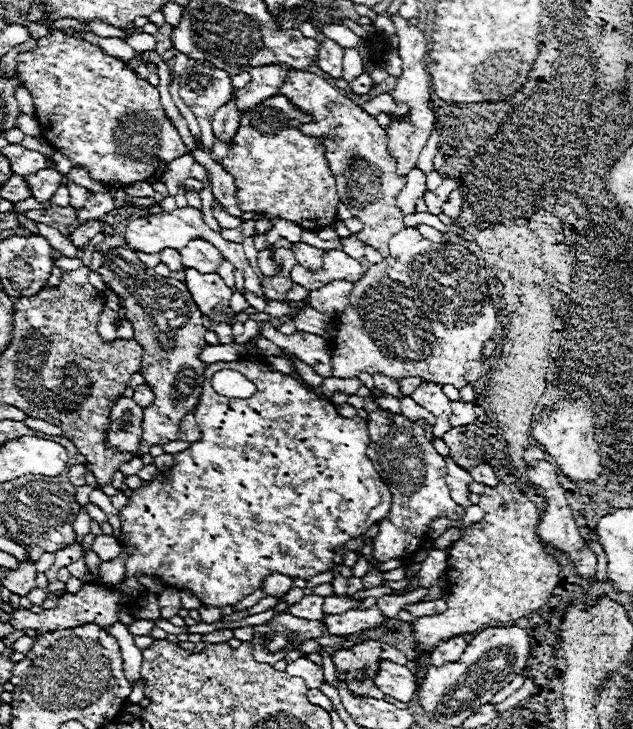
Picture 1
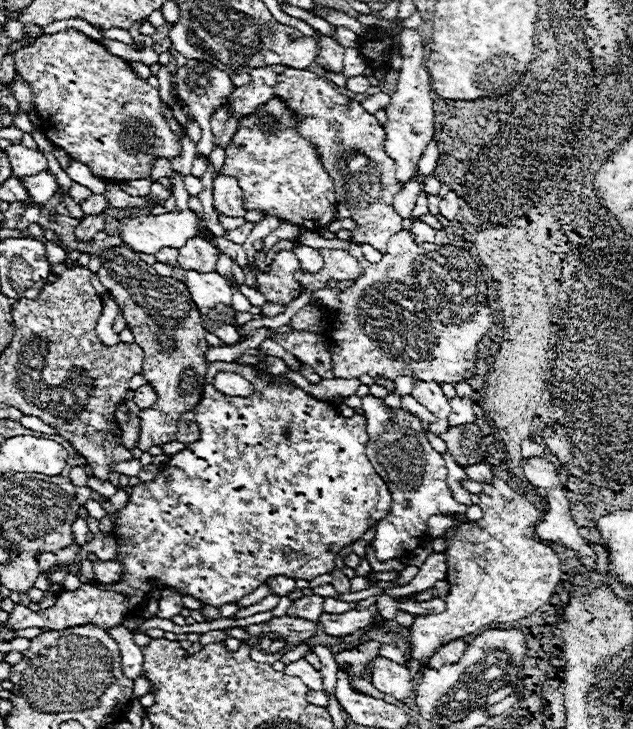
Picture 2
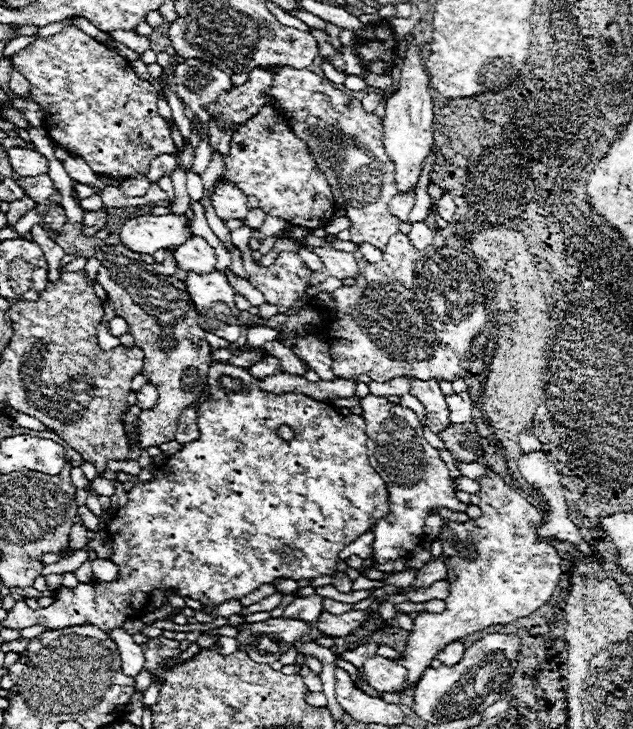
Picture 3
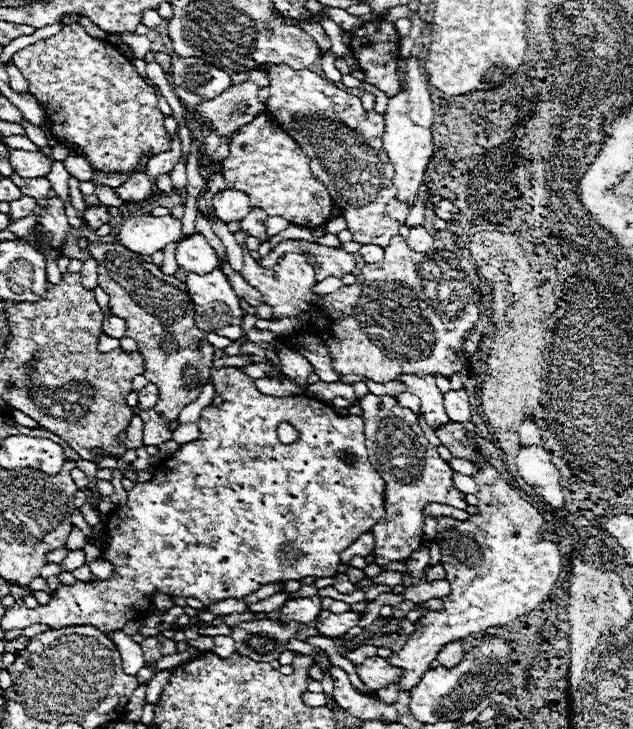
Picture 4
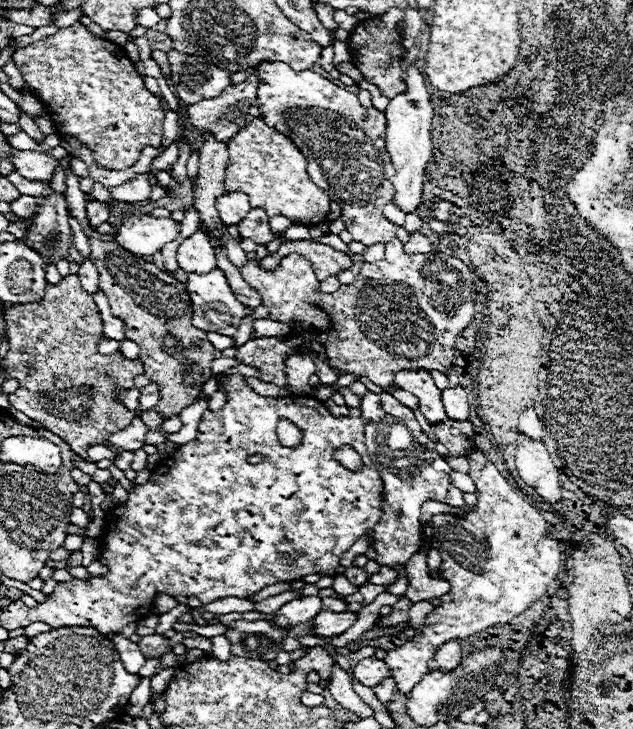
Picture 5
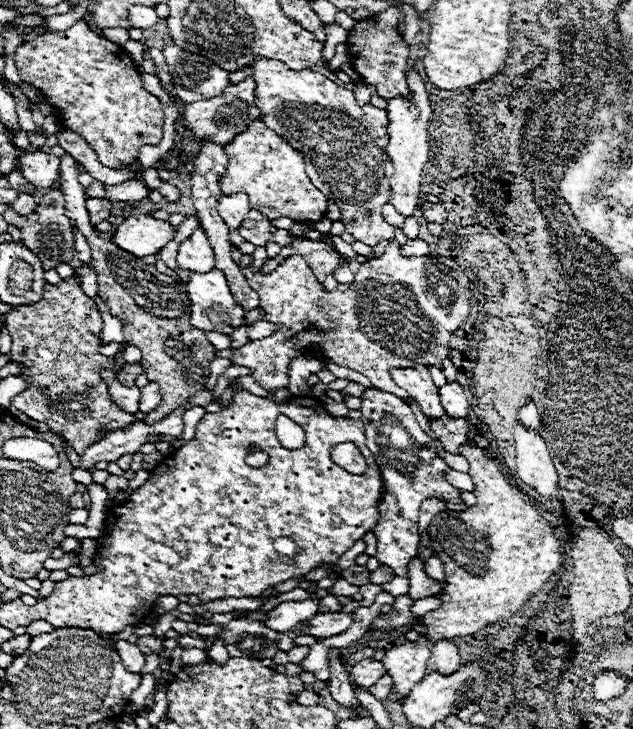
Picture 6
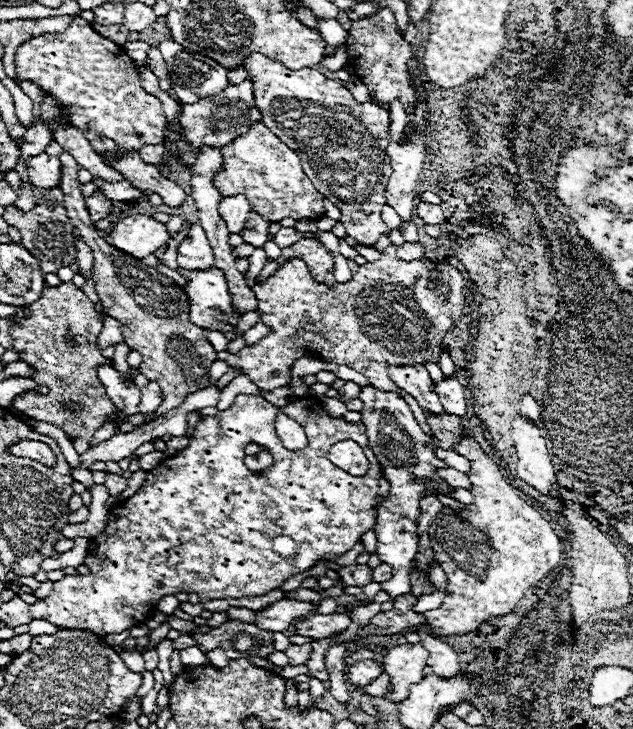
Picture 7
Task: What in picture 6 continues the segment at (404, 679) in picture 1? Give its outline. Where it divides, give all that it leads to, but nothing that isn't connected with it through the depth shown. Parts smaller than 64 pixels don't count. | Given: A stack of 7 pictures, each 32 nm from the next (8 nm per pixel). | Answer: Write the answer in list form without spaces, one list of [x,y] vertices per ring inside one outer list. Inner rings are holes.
[[[368,658],[368,660],[360,660],[350,668],[350,678],[356,686],[372,686],[382,674],[386,674],[386,668],[382,662]]]

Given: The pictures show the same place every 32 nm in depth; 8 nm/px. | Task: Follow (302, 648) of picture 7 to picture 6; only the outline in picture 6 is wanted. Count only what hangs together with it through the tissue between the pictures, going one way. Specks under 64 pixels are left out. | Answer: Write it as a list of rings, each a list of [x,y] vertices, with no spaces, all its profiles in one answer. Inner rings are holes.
[[[294,646],[286,654],[288,654],[288,658],[290,658],[292,664],[300,664],[308,656],[308,652],[310,652],[310,646]]]

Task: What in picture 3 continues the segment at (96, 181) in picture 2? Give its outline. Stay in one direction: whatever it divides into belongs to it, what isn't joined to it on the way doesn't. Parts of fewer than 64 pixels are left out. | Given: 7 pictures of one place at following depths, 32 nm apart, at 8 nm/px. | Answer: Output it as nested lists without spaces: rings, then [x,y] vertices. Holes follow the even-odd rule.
[[[70,155],[64,161],[64,167],[72,179],[92,186],[92,188],[95,188],[96,193],[101,192],[106,187],[82,158]]]

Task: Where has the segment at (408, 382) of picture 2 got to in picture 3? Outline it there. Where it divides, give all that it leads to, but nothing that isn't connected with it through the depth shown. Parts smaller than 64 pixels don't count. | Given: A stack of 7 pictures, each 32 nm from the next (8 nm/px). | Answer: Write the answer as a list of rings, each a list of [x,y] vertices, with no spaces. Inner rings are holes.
[[[394,378],[390,382],[368,382],[370,394],[376,396],[402,396],[408,392],[408,380],[406,378]]]

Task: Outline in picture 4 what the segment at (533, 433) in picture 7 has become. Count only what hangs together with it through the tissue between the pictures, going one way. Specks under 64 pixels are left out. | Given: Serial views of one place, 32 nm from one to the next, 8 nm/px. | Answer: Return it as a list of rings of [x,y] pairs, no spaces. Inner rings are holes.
[[[542,446],[520,448],[516,456],[516,466],[522,480],[532,486],[544,502],[552,508],[562,508],[564,494],[560,486],[560,474],[550,460],[550,454]]]

